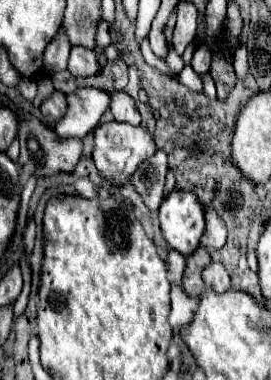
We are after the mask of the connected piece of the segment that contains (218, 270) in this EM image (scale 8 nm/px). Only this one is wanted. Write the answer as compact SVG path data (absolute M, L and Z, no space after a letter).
M211 261L205 269L203 269L203 281L205 281L205 285L211 285L215 291L223 291L223 289L229 289L231 287L231 283L225 283L225 281L229 281L229 277L227 277L227 271L225 271L225 267L221 265L221 263L217 263L217 261Z

